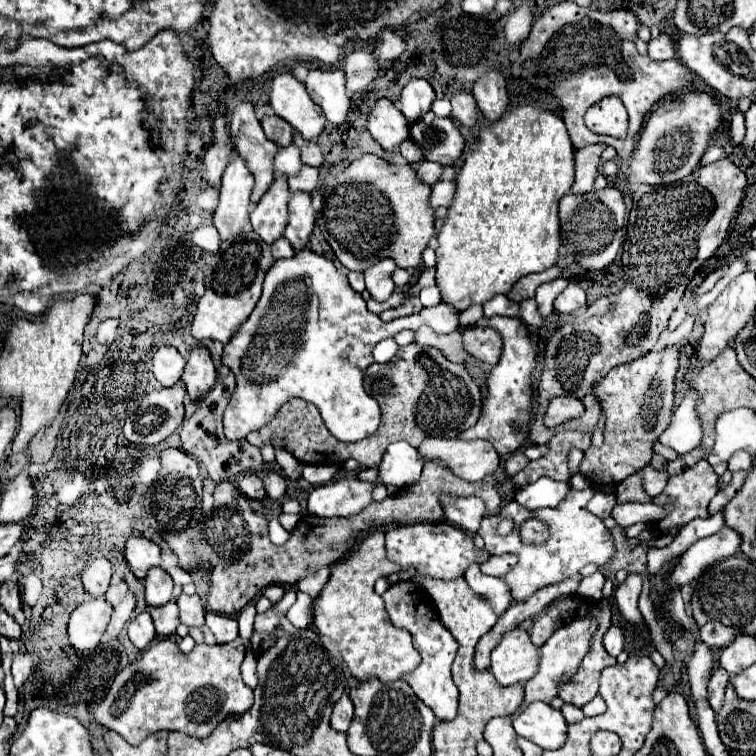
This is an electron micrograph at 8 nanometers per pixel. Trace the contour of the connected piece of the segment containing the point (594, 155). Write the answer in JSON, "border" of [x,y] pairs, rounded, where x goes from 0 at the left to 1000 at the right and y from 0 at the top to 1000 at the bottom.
{"border":[[[782,192],[761,200],[761,242],[758,242],[758,255],[771,258],[784,250],[784,239],[790,234],[795,218],[795,194]]]}

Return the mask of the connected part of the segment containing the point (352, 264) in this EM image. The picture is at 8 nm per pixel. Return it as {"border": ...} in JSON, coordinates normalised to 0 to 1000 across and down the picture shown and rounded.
{"border":[[[480,205],[480,208],[470,210],[454,229],[448,229],[435,245],[430,245],[430,250],[427,250],[430,271],[427,271],[427,279],[419,284],[419,298],[422,298],[425,308],[427,308],[427,313],[433,316],[433,321],[438,324],[440,335],[446,337],[446,343],[448,343],[462,358],[483,358],[488,351],[496,348],[496,345],[491,345],[493,340],[499,340],[499,345],[515,340],[515,343],[520,343],[520,345],[525,348],[525,353],[549,356],[549,353],[557,351],[557,335],[560,335],[560,329],[565,327],[567,316],[575,311],[575,300],[573,300],[573,298],[575,298],[575,276],[567,271],[567,255],[570,255],[570,247],[562,245],[562,242],[557,242],[557,239],[552,239],[552,229],[549,229],[549,224],[546,224],[544,218],[520,218],[520,216],[512,216],[509,210],[504,210],[504,208],[499,208],[499,205]]]}

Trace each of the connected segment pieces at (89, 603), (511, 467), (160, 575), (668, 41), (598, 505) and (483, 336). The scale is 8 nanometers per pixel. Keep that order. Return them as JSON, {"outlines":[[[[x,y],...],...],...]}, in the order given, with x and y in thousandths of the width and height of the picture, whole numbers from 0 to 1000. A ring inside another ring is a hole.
{"outlines":[[[[120,790],[112,798],[107,798],[94,811],[89,829],[94,856],[99,856],[102,861],[123,861],[131,853],[134,840],[139,837],[144,816],[147,800],[139,795],[139,790]]],[[[684,597],[684,599],[679,599],[679,602],[668,610],[668,626],[671,626],[673,631],[679,631],[679,628],[687,626],[689,620],[694,620],[697,612],[700,612],[700,607],[694,604],[694,599]]],[[[202,750],[197,753],[192,763],[192,795],[200,803],[213,803],[226,792],[229,784],[229,766],[213,753]]],[[[874,44],[869,52],[861,52],[858,54],[858,75],[866,81],[890,78],[893,75],[893,57],[890,57],[888,46]]],[[[790,652],[782,663],[779,663],[779,676],[795,687],[803,687],[808,681],[811,673],[811,660],[813,655],[800,655],[800,652]]],[[[626,433],[615,440],[615,462],[634,478],[657,483],[665,462],[663,443],[649,433]]]]}

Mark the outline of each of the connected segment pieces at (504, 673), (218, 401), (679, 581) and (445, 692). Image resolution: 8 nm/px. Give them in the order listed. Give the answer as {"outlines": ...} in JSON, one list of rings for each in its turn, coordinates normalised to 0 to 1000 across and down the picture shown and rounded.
{"outlines":[[[[692,832],[673,835],[649,864],[649,890],[663,906],[700,901],[713,880],[713,861]]],[[[303,492],[303,496],[298,499],[287,499],[287,507],[284,512],[271,520],[271,525],[263,530],[263,538],[261,544],[242,560],[239,565],[239,589],[242,589],[242,597],[247,602],[255,602],[263,612],[271,615],[276,631],[290,639],[290,636],[303,636],[313,628],[321,628],[321,626],[337,626],[348,618],[348,607],[345,607],[345,597],[335,589],[329,589],[327,583],[303,583],[298,575],[295,575],[295,544],[303,533],[306,522],[311,515],[311,497]]],[[[956,697],[951,705],[946,705],[940,710],[925,713],[917,724],[911,724],[901,734],[898,745],[885,758],[885,763],[882,763],[885,774],[903,776],[903,774],[919,769],[930,758],[933,750],[972,734],[978,729],[978,721],[980,721],[980,708],[975,708],[975,702],[970,702],[964,697]]],[[[530,769],[530,771],[517,774],[504,790],[509,795],[509,803],[512,803],[512,811],[515,811],[517,821],[520,821],[520,827],[544,837],[546,853],[552,856],[552,861],[560,869],[557,880],[536,893],[536,901],[544,906],[549,919],[565,935],[570,935],[570,940],[575,943],[575,948],[581,954],[599,951],[604,946],[607,914],[604,914],[604,906],[597,898],[597,877],[599,877],[599,872],[604,866],[607,851],[602,848],[602,843],[578,819],[567,790],[557,779],[546,779],[544,769]]]]}

